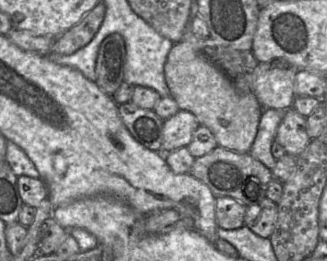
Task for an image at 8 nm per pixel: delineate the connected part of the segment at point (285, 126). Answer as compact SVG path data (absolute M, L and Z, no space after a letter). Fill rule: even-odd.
M293 107L286 109L277 129L275 140L288 155L293 157L300 155L311 142L307 134L306 117L298 113Z

